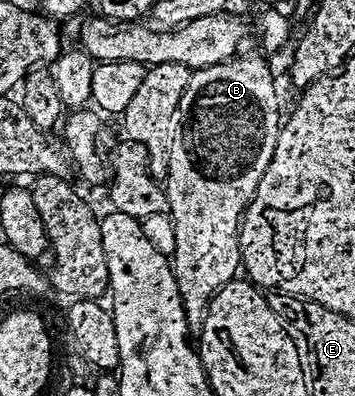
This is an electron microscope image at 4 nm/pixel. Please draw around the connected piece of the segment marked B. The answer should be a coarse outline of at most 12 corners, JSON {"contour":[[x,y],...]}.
{"contour":[[260,56],[193,71],[166,177],[188,327],[237,279],[282,112]]}

